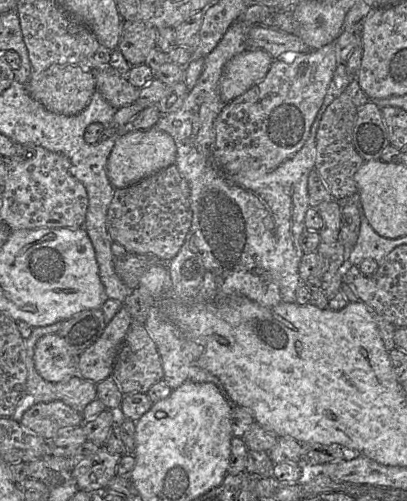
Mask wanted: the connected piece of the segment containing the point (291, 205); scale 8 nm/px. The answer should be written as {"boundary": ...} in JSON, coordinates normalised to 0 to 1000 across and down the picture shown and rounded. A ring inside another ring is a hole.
{"boundary":[[[580,40],[560,56],[521,104],[504,114],[499,142],[482,170],[464,180],[445,214],[410,230],[396,230],[381,251],[423,271],[432,287],[432,319],[442,347],[457,357],[469,381],[472,443],[455,481],[435,509],[413,525],[418,577],[398,597],[381,599],[351,645],[393,709],[400,758],[423,778],[457,760],[523,764],[548,778],[543,760],[484,729],[496,691],[447,663],[415,635],[408,609],[484,609],[548,601],[570,591],[597,591],[649,613],[690,605],[725,605],[730,577],[742,567],[735,529],[749,507],[740,493],[740,469],[749,457],[749,425],[759,415],[757,351],[774,335],[776,269],[806,212],[845,182],[865,158],[850,128],[830,128],[806,174],[794,208],[764,251],[759,273],[744,293],[681,335],[654,349],[614,359],[597,347],[563,349],[528,321],[528,242],[555,206],[541,190],[541,158],[553,130],[582,108],[609,98],[607,68],[622,50]]]}

